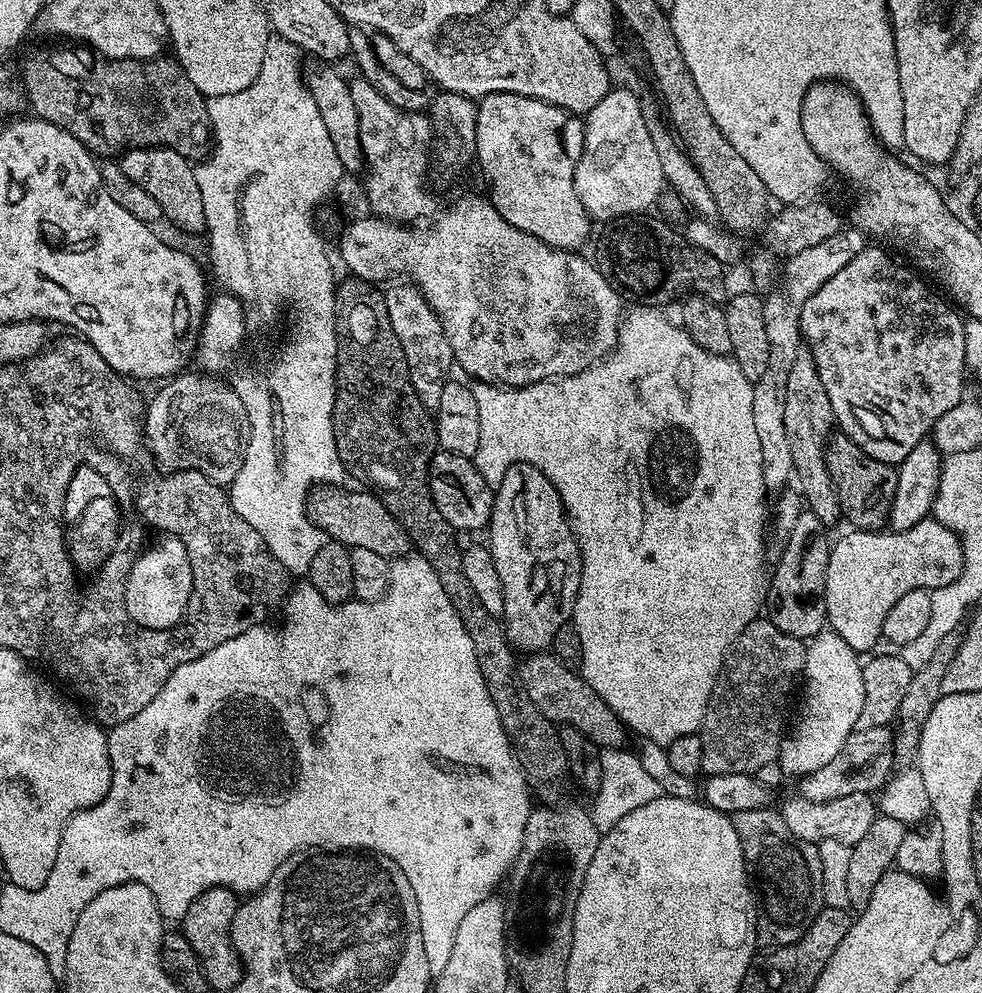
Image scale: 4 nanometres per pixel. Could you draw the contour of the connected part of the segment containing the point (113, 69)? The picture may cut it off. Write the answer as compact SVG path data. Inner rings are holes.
M68 46L72 48L52 48L47 52L46 49L40 48L28 61L24 64L24 88L26 100L32 103L32 108L37 117L46 122L50 122L54 126L62 126L62 130L66 130L70 134L74 134L74 138L78 138L78 142L82 142L87 146L89 152L100 158L108 158L113 154L123 153L129 148L151 148L159 146L162 148L173 148L175 152L181 152L186 157L196 158L201 155L200 148L207 149L210 144L210 125L208 123L208 106L206 98L194 86L194 82L190 82L190 78L180 67L175 59L157 58L154 60L109 60L107 56L93 50L88 46Z

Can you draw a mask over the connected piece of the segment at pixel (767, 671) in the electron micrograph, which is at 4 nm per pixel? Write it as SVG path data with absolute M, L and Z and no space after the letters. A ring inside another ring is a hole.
M754 619L742 630L728 651L700 723L702 769L708 776L750 776L760 774L767 764L777 763L780 742L786 735L784 707L792 687L801 679L805 662L805 641L782 634L771 620Z

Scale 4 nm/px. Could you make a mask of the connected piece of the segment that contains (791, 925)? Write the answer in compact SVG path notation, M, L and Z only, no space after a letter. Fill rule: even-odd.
M772 806L742 810L731 817L738 842L742 842L744 866L754 885L756 939L769 949L798 942L825 907L822 894L822 862L817 845L795 836L783 815Z

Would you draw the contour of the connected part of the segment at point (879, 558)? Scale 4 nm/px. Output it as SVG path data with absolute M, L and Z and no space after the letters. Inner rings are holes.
M931 518L918 522L909 529L895 532L891 530L848 530L840 541L833 543L828 549L828 565L826 566L826 590L824 591L824 614L826 624L831 631L846 642L858 654L871 653L876 643L882 640L882 622L886 622L886 614L894 607L894 602L902 598L902 594L910 594L910 590L919 588L933 589L946 586L958 578L964 565L964 555L960 540L942 522Z

